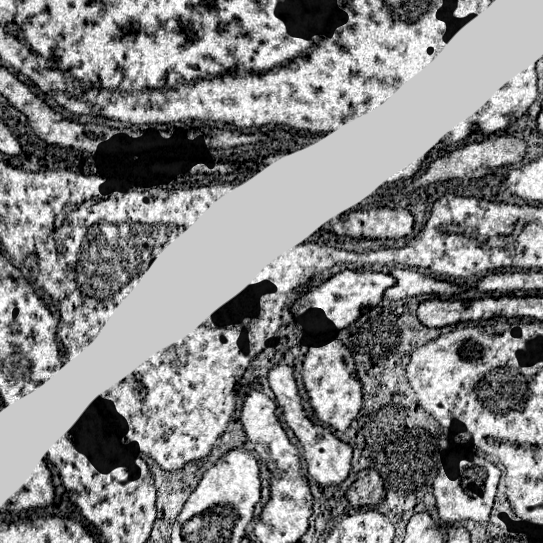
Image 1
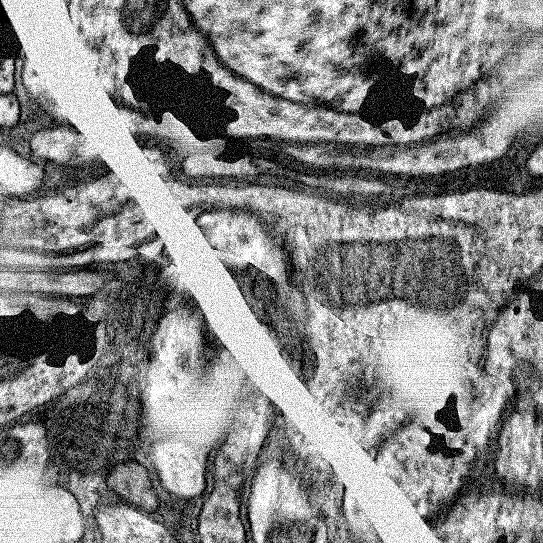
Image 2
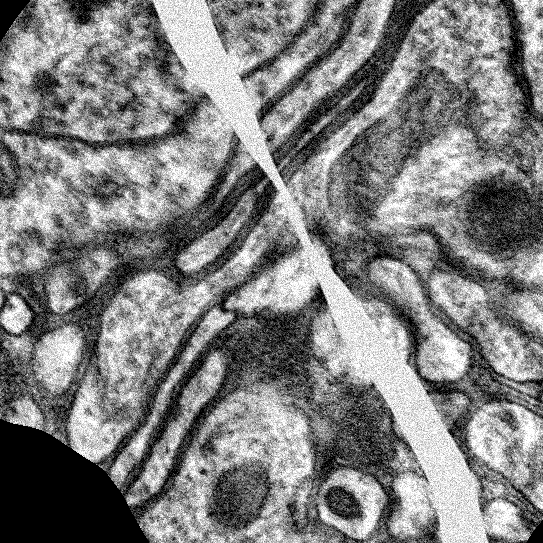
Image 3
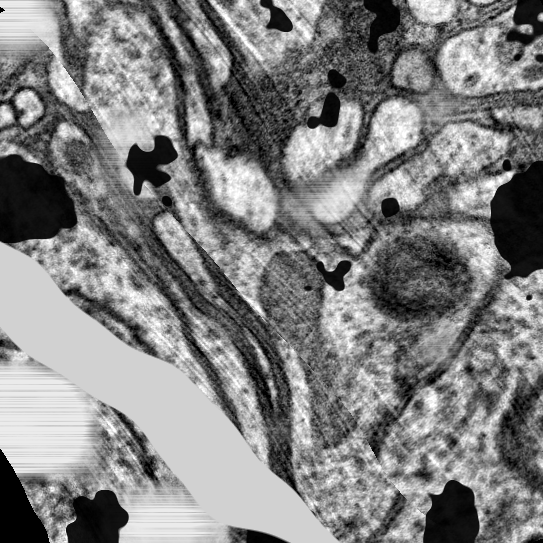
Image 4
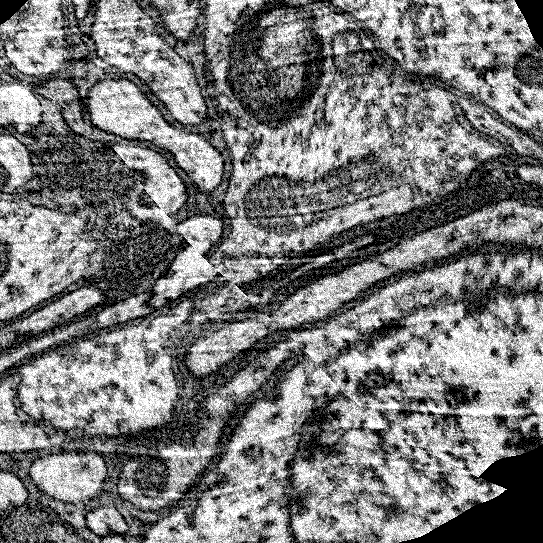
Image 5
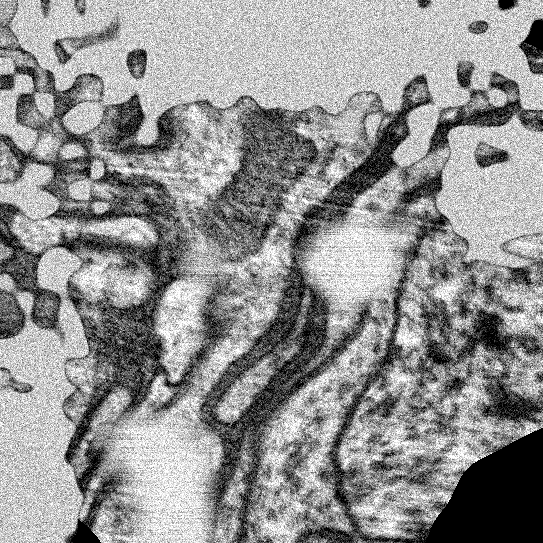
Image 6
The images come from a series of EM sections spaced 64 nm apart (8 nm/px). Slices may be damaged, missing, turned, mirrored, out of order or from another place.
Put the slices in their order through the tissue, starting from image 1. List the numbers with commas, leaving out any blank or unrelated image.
1, 2, 6, 3, 4, 5

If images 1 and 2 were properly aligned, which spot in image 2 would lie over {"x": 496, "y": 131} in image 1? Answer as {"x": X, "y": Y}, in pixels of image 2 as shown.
{"x": 61, "y": 123}

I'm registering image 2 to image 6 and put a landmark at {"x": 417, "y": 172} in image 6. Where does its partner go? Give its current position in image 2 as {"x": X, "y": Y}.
{"x": 490, "y": 134}

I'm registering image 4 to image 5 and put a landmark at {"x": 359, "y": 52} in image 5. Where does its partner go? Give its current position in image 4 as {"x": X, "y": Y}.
{"x": 417, "y": 365}

